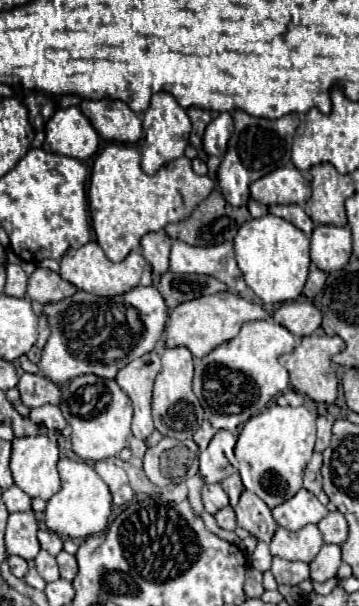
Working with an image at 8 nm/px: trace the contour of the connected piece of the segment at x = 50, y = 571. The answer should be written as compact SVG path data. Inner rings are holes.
M41 550L39 556L35 558L35 568L45 582L55 582L61 578L59 568L57 568L57 560L51 554L47 554L45 550Z

